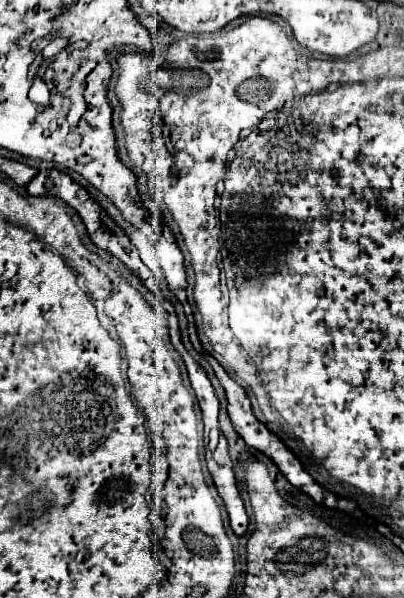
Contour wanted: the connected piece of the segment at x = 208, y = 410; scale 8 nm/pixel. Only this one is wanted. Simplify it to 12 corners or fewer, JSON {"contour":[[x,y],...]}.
{"contour":[[182,354],[208,426],[218,422],[218,398],[206,372]]}

